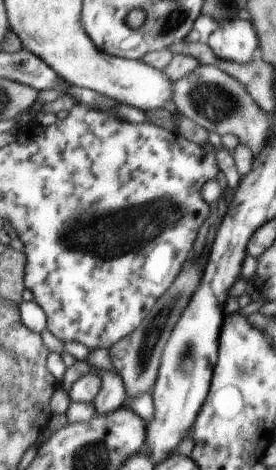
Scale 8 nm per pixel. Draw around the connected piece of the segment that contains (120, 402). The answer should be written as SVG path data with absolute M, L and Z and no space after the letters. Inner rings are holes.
M96 372L101 379L100 389L98 393L94 396L91 401L93 403L93 408L95 409L95 414L98 416L105 416L118 408L121 408L125 403L125 386L122 383L121 377L116 373Z

